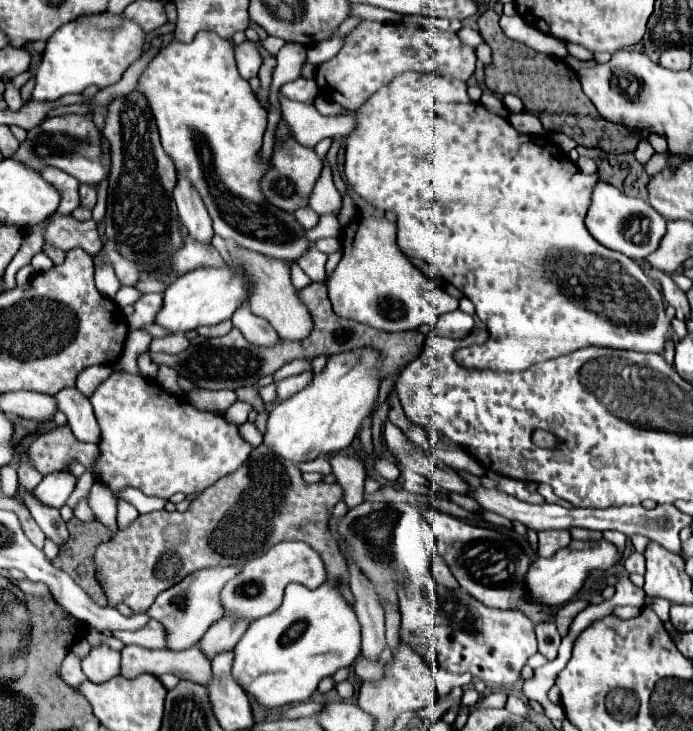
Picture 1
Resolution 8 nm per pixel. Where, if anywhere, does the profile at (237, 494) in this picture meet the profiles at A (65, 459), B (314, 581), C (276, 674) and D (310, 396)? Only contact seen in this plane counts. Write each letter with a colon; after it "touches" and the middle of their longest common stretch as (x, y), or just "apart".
A: apart
B: touches (296, 540)
C: touches (331, 584)
D: touches (278, 455)

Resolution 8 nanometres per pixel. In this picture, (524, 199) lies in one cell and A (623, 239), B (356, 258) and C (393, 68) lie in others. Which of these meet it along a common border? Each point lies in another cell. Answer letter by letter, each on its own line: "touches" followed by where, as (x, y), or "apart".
A: touches (598, 241)
B: touches (398, 244)
C: touches (407, 72)

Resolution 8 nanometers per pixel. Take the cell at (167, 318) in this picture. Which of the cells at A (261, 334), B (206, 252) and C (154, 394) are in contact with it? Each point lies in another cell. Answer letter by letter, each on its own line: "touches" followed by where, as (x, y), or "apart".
A: touches (235, 309)
B: touches (202, 267)
C: apart

